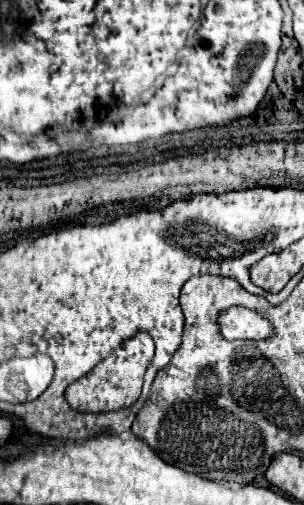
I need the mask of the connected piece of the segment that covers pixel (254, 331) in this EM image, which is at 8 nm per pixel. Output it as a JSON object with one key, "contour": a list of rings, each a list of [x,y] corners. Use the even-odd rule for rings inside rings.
{"contour":[[[230,307],[218,315],[218,327],[224,339],[254,339],[264,341],[274,333],[266,315],[246,307]]]}

